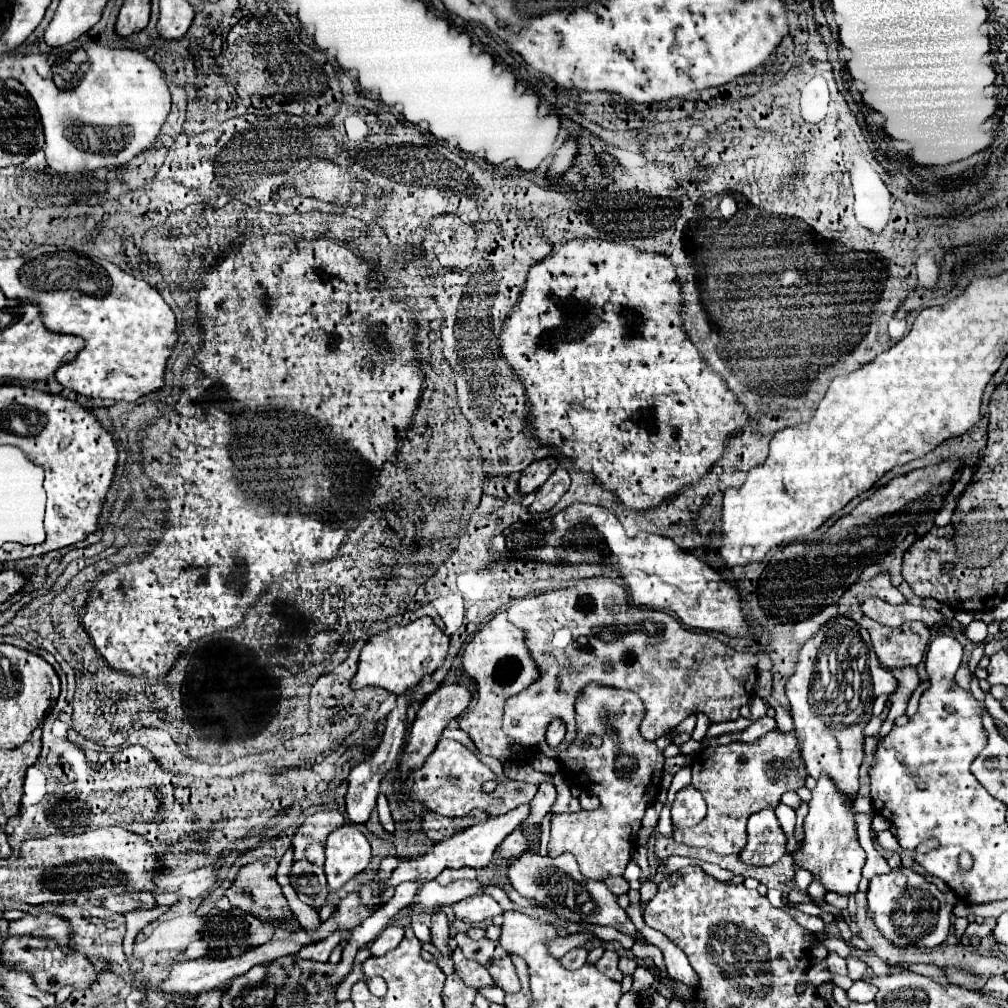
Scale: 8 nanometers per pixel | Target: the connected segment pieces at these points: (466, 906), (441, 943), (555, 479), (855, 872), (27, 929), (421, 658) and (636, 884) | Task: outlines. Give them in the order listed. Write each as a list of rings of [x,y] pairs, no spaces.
[[[490,895],[468,897],[460,903],[454,903],[452,911],[454,911],[456,919],[460,919],[464,923],[482,923],[496,915],[502,915],[502,907]]]
[[[436,909],[434,913],[432,913],[432,943],[440,949],[440,953],[442,955],[450,955],[450,949],[448,949],[448,945],[446,945],[446,941],[448,941],[448,933],[450,933],[450,929],[448,929],[448,919],[446,919],[446,913],[444,911],[440,911],[440,909]]]
[[[558,467],[550,475],[550,479],[536,491],[536,499],[528,507],[528,511],[530,513],[546,513],[546,511],[550,511],[558,503],[558,499],[568,491],[568,487],[570,487],[570,475],[568,475],[568,471],[564,467]]]
[[[824,775],[818,779],[816,789],[812,791],[812,801],[808,803],[808,815],[804,819],[804,843],[800,851],[794,855],[794,863],[812,873],[814,879],[820,879],[826,891],[850,897],[858,893],[858,883],[862,879],[864,867],[864,849],[858,843],[856,823],[854,823],[854,807],[842,797],[834,783]]]
[[[24,915],[18,921],[10,921],[8,935],[14,935],[14,937],[32,935],[40,939],[54,939],[62,947],[72,939],[70,923],[56,915],[40,915],[40,917]]]
[[[430,617],[416,619],[404,627],[392,625],[390,629],[372,635],[370,641],[364,645],[360,653],[358,673],[354,675],[350,687],[382,687],[388,693],[404,695],[412,691],[422,681],[422,677],[432,675],[438,667],[442,667],[444,657],[448,655],[448,643],[450,639],[440,627],[434,625]]]
[[[631,860],[623,874],[623,877],[629,882],[631,889],[636,890],[640,889],[641,887],[641,883],[639,881],[640,874],[641,874],[640,867]]]

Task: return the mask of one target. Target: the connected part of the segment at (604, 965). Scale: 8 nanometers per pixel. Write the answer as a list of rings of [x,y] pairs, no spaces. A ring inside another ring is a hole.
[[[606,951],[606,953],[602,955],[602,959],[596,963],[596,969],[598,969],[600,973],[604,973],[608,979],[616,981],[616,983],[622,981],[622,973],[618,971],[618,955],[616,955],[614,951]]]

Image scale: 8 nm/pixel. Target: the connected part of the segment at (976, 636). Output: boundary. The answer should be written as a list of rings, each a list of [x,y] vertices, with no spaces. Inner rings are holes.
[[[973,620],[965,629],[965,634],[974,643],[981,643],[987,637],[987,625],[983,621]]]

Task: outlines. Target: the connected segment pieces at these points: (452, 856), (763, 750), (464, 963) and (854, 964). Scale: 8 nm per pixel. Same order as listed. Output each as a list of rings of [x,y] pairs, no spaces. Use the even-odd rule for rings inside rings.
[[[528,805],[524,807],[516,807],[506,815],[498,815],[498,817],[488,817],[460,833],[454,833],[452,837],[436,843],[432,849],[428,849],[428,853],[424,853],[418,859],[400,859],[396,869],[392,871],[392,875],[386,879],[388,887],[398,887],[404,881],[418,881],[418,883],[426,883],[436,879],[444,869],[460,869],[460,867],[486,867],[496,853],[496,847],[514,831],[520,827],[520,823],[524,821],[524,815],[528,815]]]
[[[778,727],[752,745],[730,743],[722,747],[708,747],[692,759],[690,767],[692,785],[678,791],[672,803],[672,825],[678,829],[674,831],[674,839],[690,847],[712,849],[720,855],[740,853],[748,843],[748,817],[766,807],[778,807],[782,795],[804,787],[808,777],[800,743],[792,731],[782,733]],[[704,799],[708,803],[708,813]]]
[[[456,949],[452,953],[452,961],[454,961],[454,971],[456,975],[472,989],[480,991],[482,987],[494,987],[492,977],[488,975],[488,971],[484,971],[484,967],[480,967],[476,961],[470,961],[462,955],[460,949]]]
[[[848,957],[846,961],[848,961],[848,977],[850,977],[852,981],[860,981],[860,979],[864,977],[866,969],[868,969],[866,963],[860,961],[858,957]]]

